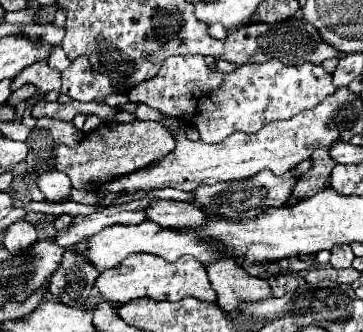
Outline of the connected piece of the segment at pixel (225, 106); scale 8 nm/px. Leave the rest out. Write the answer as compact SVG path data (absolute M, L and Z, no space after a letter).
M196 54L168 58L152 80L130 88L128 100L146 104L164 116L182 118L184 122L188 118L198 128L200 138L214 144L234 132L254 134L270 122L288 120L298 112L316 106L334 90L338 90L338 86L334 86L332 74L310 62L304 62L302 66L284 66L276 60L242 64L228 74L208 70L204 56Z

